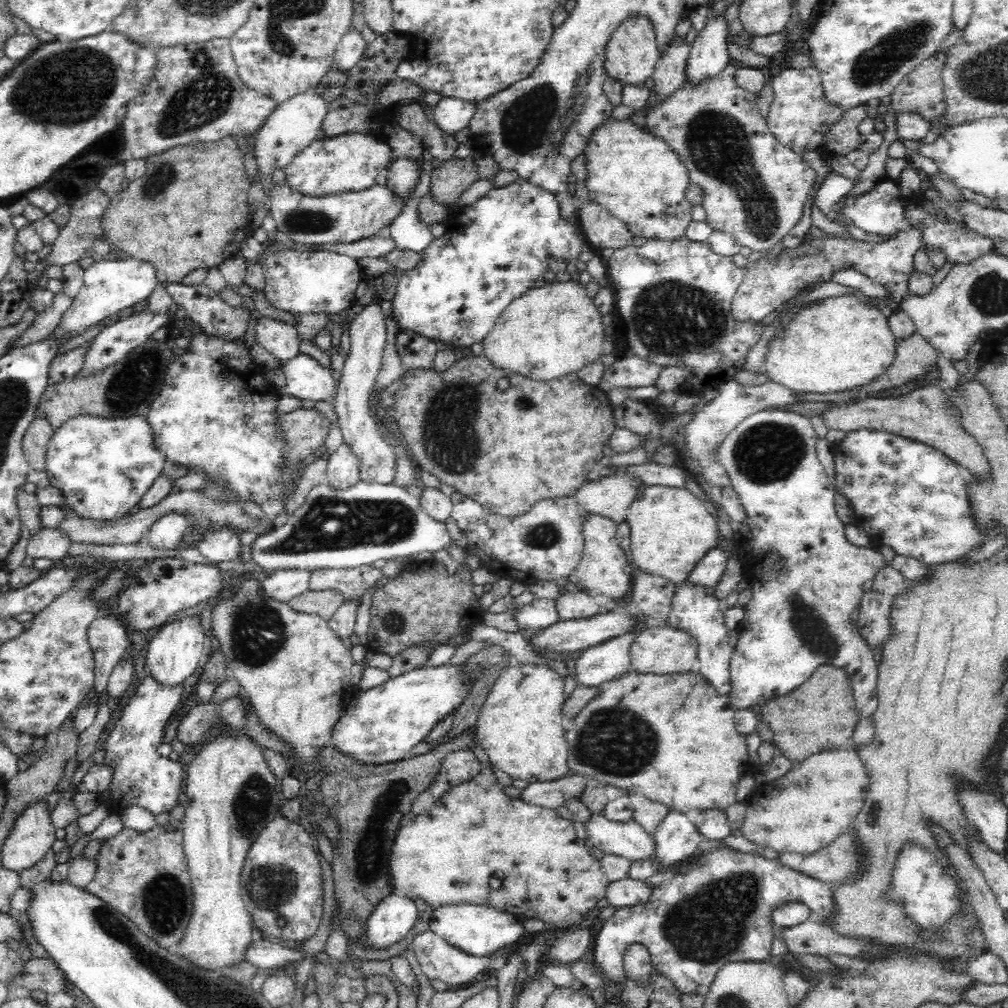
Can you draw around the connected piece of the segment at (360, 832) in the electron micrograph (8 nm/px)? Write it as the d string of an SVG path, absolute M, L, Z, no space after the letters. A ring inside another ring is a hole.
M248 702L248 724L244 732L248 732L254 738L254 742L258 742L258 746L262 746L264 750L274 750L286 756L290 764L306 772L308 778L312 778L318 770L328 768L328 776L320 782L318 790L324 798L322 802L328 810L328 816L338 824L338 838L332 842L334 844L332 872L334 872L336 898L340 904L338 910L342 910L340 922L348 938L360 938L358 934L368 932L368 922L362 918L372 916L374 908L378 908L378 904L394 892L394 882L390 878L390 862L392 862L390 854L404 814L412 812L416 796L430 786L432 778L438 774L440 760L444 760L450 752L456 752L460 748L474 752L474 748L478 746L476 728L466 730L452 742L436 746L432 752L414 756L410 760L398 760L392 764L360 764L356 760L344 758L340 752L336 752L336 748L328 746L316 750L316 756L308 766L302 764L302 756L298 756L298 752L294 750L294 746L290 746L290 742L282 742L280 736L262 726L250 702Z

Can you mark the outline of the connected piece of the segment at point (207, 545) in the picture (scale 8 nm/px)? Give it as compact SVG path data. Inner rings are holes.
M232 526L210 528L210 532L206 532L204 538L196 546L208 562L218 564L218 562L228 562L228 560L238 560L238 554L242 550L238 534L240 530Z

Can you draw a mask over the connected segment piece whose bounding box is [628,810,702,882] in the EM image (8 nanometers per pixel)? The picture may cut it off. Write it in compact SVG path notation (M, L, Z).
M670 810L654 834L652 856L646 860L634 860L630 864L628 878L646 882L656 872L666 870L676 862L698 854L700 842L702 842L702 832L694 824L692 816Z

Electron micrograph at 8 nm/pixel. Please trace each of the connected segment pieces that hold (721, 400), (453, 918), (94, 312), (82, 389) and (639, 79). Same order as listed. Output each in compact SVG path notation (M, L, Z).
M724 380L720 384L720 392L712 402L702 404L700 408L696 408L696 416L692 418L692 422L686 426L684 432L684 440L686 440L686 472L692 474L692 470L698 470L700 476L712 486L716 488L716 492L720 492L722 488L732 486L728 474L724 472L724 468L712 458L712 452L716 450L716 446L726 438L726 434L730 434L744 418L756 414L756 412L764 412L764 410L774 410L774 408L786 408L790 404L796 404L796 392L784 388L782 384L776 382L766 382L762 386L742 386L734 380Z
M446 904L440 908L434 908L430 918L430 930L438 936L442 936L450 946L460 948L472 956L492 956L496 950L516 944L524 934L526 928L518 920L518 916L500 912L490 906L478 906L478 904Z
M110 256L100 262L94 262L88 270L84 270L84 284L78 292L78 296L72 300L70 310L66 310L62 324L56 326L52 334L62 334L68 332L72 336L82 334L90 326L100 324L108 316L114 316L126 308L132 308L136 302L142 302L150 298L154 288L158 286L156 272L150 262L136 260L136 258L126 258L126 256Z
M152 338L128 352L126 358L112 366L106 366L88 376L74 376L66 382L50 384L42 398L38 412L54 426L54 430L76 414L94 414L102 418L130 418L134 414L146 414L166 384L166 370L176 358L166 342L154 342Z
M638 14L638 16L628 16L610 36L610 42L606 46L606 74L618 82L626 84L642 84L652 78L656 70L656 62L660 58L660 48L658 48L658 36L654 32L654 24L650 22L648 16Z

